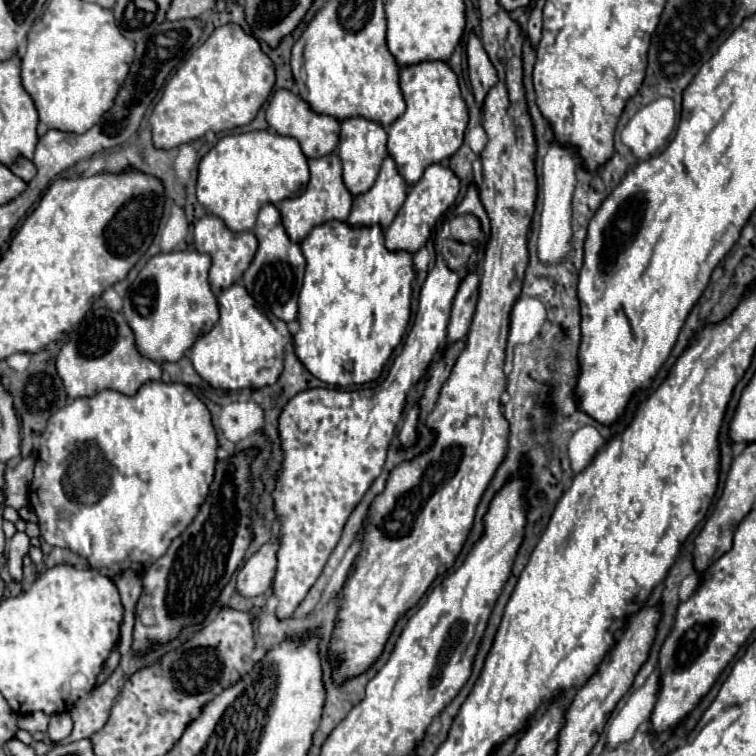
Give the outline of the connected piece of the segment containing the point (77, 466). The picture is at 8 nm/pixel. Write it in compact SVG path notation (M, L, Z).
M149 382L135 396L103 390L91 398L69 400L47 422L39 442L35 476L29 484L29 504L39 518L41 538L49 546L79 554L91 568L107 576L115 576L131 566L143 566L131 570L145 574L197 516L213 482L215 452L217 434L211 414L185 384Z

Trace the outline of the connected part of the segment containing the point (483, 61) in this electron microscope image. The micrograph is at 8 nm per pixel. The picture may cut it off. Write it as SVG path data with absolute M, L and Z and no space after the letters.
M469 32L467 40L467 64L469 64L469 80L473 84L475 100L481 106L489 88L497 82L497 72L483 50L483 44L475 32Z

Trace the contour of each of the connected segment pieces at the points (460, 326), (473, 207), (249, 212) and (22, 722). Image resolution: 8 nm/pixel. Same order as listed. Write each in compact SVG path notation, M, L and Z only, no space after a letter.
M471 272L461 282L461 286L455 294L453 308L451 308L451 320L449 320L449 328L447 328L447 346L445 348L449 348L453 342L467 336L473 314L475 314L475 306L477 306L477 294L479 294L479 274Z
M469 184L469 190L465 194L465 198L461 200L461 204L455 208L455 214L473 214L481 220L483 224L483 230L485 234L489 234L489 218L487 218L487 212L479 200L479 192L477 192L477 186L475 184Z
M255 130L245 134L233 134L221 138L199 162L199 178L197 178L197 200L217 218L225 222L231 232L247 232L253 230L257 212L263 204L279 204L285 198L299 196L309 182L307 158L301 152L301 146L295 138L279 136L269 130Z
M31 712L25 716L19 716L19 728L27 730L27 732L47 732L47 724L49 724L49 716L45 712Z

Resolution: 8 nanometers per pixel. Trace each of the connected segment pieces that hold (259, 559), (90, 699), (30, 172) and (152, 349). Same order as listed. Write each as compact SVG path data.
M273 538L265 546L261 546L239 570L237 576L237 592L245 598L255 598L265 594L273 582L273 568L277 566L277 540Z
M119 666L109 678L107 682L103 682L101 686L93 688L87 696L83 696L81 700L77 700L77 704L71 708L71 718L73 718L73 732L71 736L67 736L65 740L54 743L57 744L69 744L69 742L75 742L75 740L81 740L81 738L89 738L91 734L99 732L107 718L109 718L109 710L119 694L119 688L121 688L121 682L125 680L129 672Z
M17 158L11 166L11 172L13 174L17 174L21 180L25 180L25 182L29 182L33 176L35 176L35 166L33 166L33 162L31 160L27 160L27 158Z
M197 250L157 254L143 266L143 270L129 288L121 310L121 314L125 316L127 324L135 334L135 346L141 356L153 362L163 362L163 360L177 362L195 344L197 338L201 338L205 332L209 332L209 328L213 328L213 324L217 324L217 316L219 316L217 300L207 282L209 266L211 266L211 258Z

